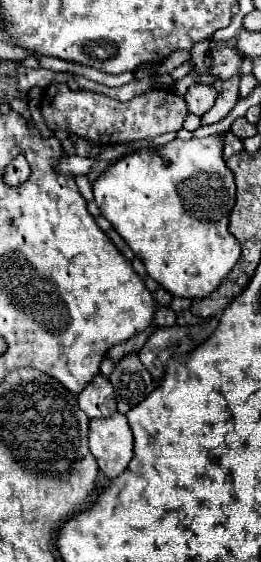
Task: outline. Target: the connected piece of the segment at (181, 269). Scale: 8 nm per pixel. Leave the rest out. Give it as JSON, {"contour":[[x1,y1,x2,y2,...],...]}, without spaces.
{"contour":[[217,136,199,138,197,142,175,138,161,148,161,156,147,152,127,154,111,164,93,184,95,202,101,214,113,224,135,256,143,260,147,274,173,296,191,300,209,296,241,256,241,244,229,232,229,214,235,204,235,182,233,172,223,162,221,148]]}

